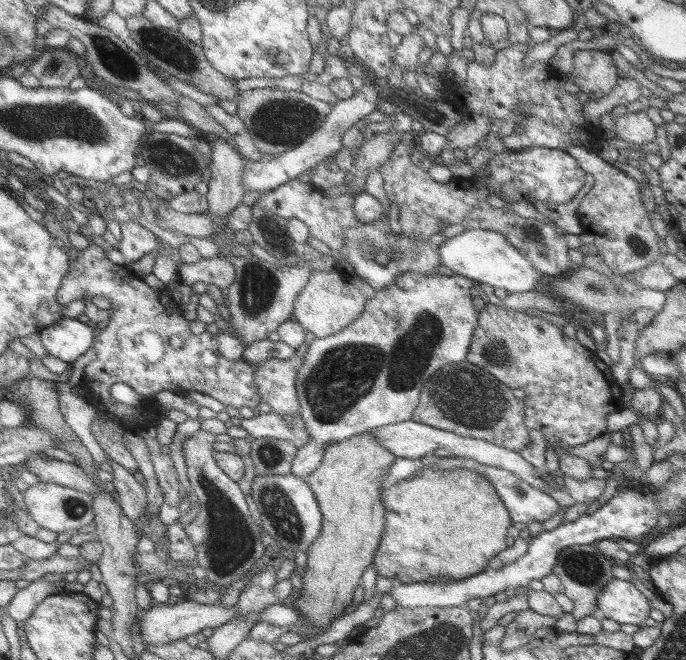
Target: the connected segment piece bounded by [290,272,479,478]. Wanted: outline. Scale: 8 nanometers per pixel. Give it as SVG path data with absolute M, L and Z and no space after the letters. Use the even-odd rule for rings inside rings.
M413 272L402 273L396 277L396 280L386 288L376 291L372 298L366 301L363 313L350 325L345 326L338 334L331 334L324 338L315 338L310 343L308 351L304 354L304 364L298 369L296 377L296 396L301 404L300 417L304 421L305 427L310 435L310 440L301 446L293 458L290 473L298 478L308 476L320 464L321 457L325 453L326 448L332 443L342 442L348 438L352 438L358 434L370 433L371 430L379 426L391 425L392 423L404 422L412 418L412 413L420 400L420 392L437 370L448 364L456 364L465 360L468 354L468 349L477 325L479 322L479 311L476 310L472 303L472 295L469 290L472 290L473 281L469 278L464 278L458 275L435 275L426 276Z

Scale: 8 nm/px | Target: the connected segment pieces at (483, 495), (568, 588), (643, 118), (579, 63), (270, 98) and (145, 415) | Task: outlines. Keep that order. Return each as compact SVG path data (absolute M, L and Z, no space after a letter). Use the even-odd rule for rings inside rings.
M423 466L418 476L405 478L404 482L382 489L381 497L386 521L373 560L378 577L390 578L392 582L401 584L426 583L444 578L460 581L485 571L488 560L507 547L507 530L512 524L508 509L491 482L479 471L465 468L442 470L438 466Z
M594 545L569 546L562 549L555 559L553 574L560 580L564 594L573 603L574 609L571 613L574 619L580 621L586 616L595 615L596 610L598 610L598 603L596 603L598 594L614 578L612 575L614 562L609 557L600 554Z
M645 111L628 112L623 116L614 117L614 119L615 138L636 147L655 142L656 126Z
M578 49L572 52L572 59L574 68L566 77L571 78L574 84L580 88L580 91L586 94L590 100L599 100L607 96L620 79L610 51Z
M268 87L241 92L236 98L236 105L235 116L244 123L252 143L262 155L270 157L283 154L300 144L302 140L306 140L314 130L318 130L324 124L331 110L326 102L310 98L299 90L284 91Z
M100 242L91 243L81 253L69 265L55 299L59 305L71 309L83 298L92 299L95 296L103 296L110 303L108 325L98 330L94 337L92 347L96 349L96 359L84 368L82 381L82 385L90 388L100 400L95 406L96 418L91 429L110 461L117 462L132 474L139 470L123 438L127 432L139 433L165 418L164 413L154 408L154 396L159 392L170 391L181 397L192 391L202 392L222 402L230 417L240 417L242 406L257 411L261 400L260 391L256 389L256 364L250 364L243 358L230 362L220 356L215 335L209 332L194 335L189 321L182 316L183 306L172 299L167 289L152 289L133 267L112 263L106 255L106 247ZM171 336L182 337L184 346L174 349L170 345ZM116 383L132 387L145 400L144 404L133 407L115 401L110 396L110 390ZM102 422L112 422L112 434L102 431Z

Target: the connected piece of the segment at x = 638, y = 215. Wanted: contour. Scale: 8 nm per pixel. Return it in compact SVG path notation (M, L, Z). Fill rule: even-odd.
M570 146L570 154L585 174L594 177L594 186L578 206L579 224L583 233L595 237L593 245L598 255L615 275L629 274L661 259L659 236L654 232L651 217L640 194L640 186L634 178L628 178L622 170L604 161L580 146Z

